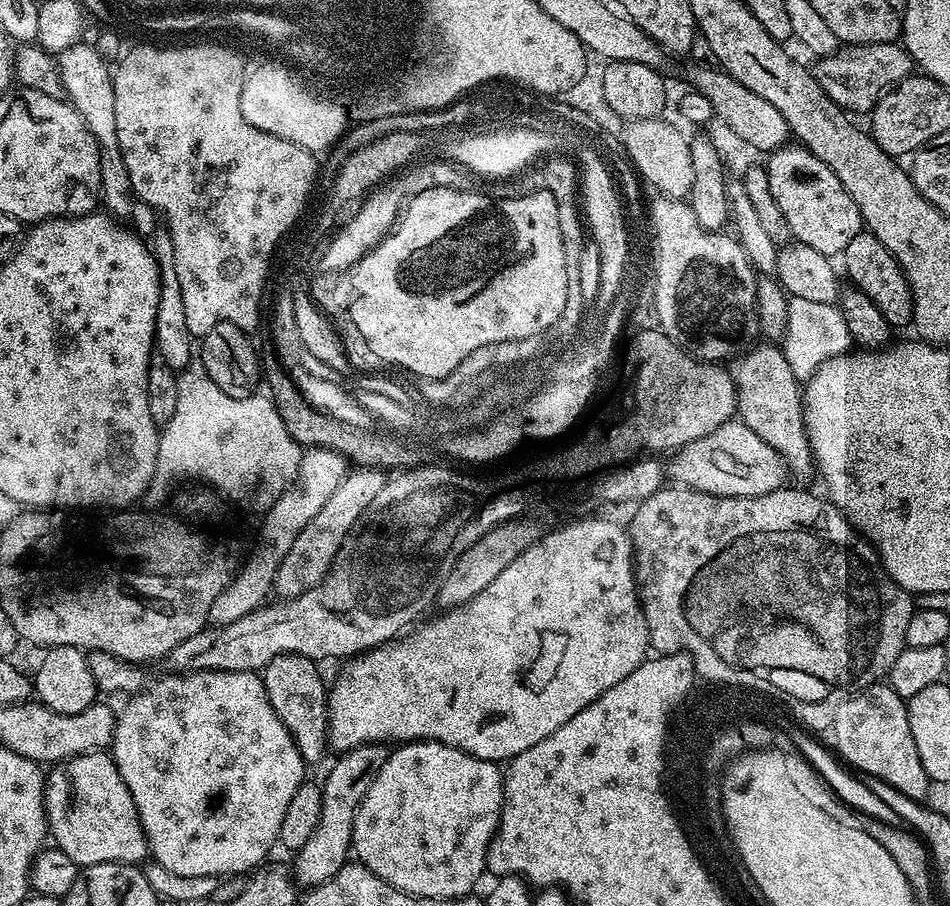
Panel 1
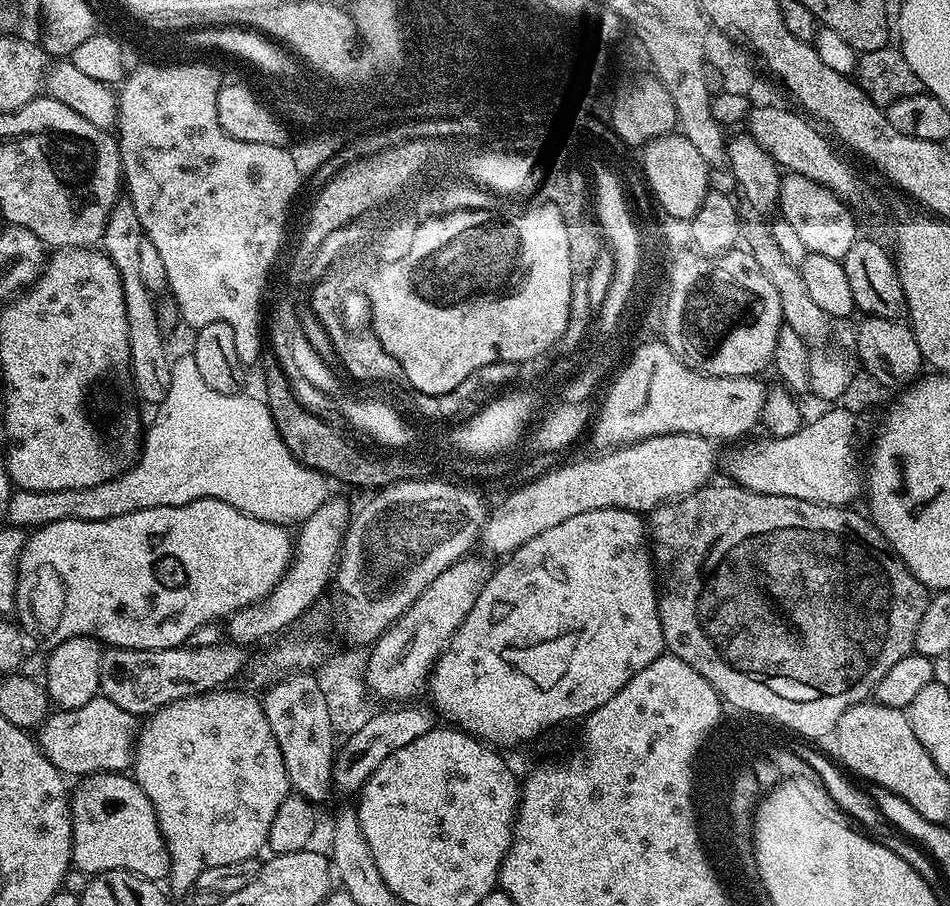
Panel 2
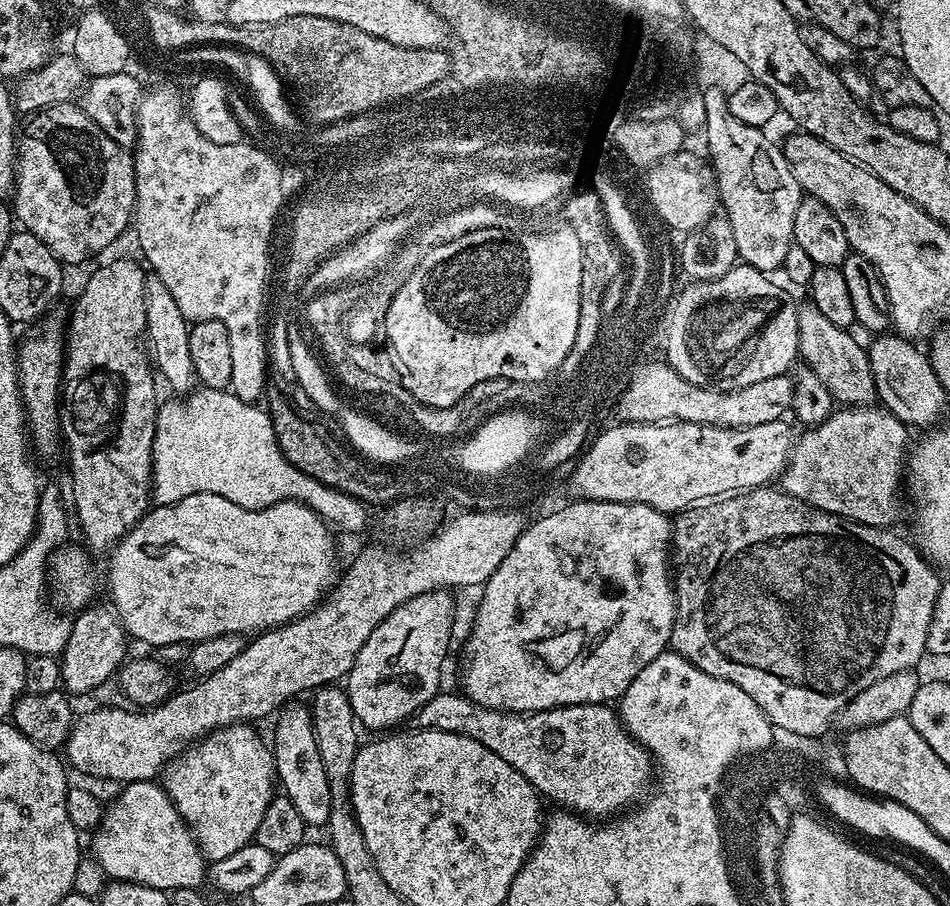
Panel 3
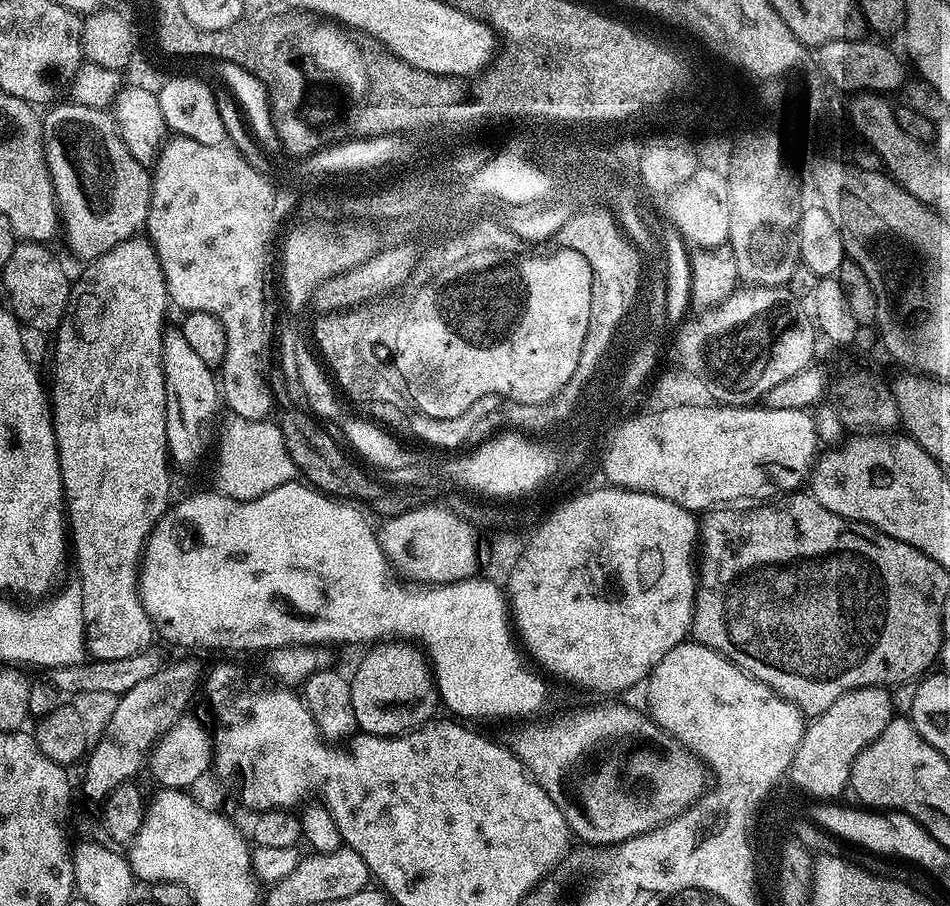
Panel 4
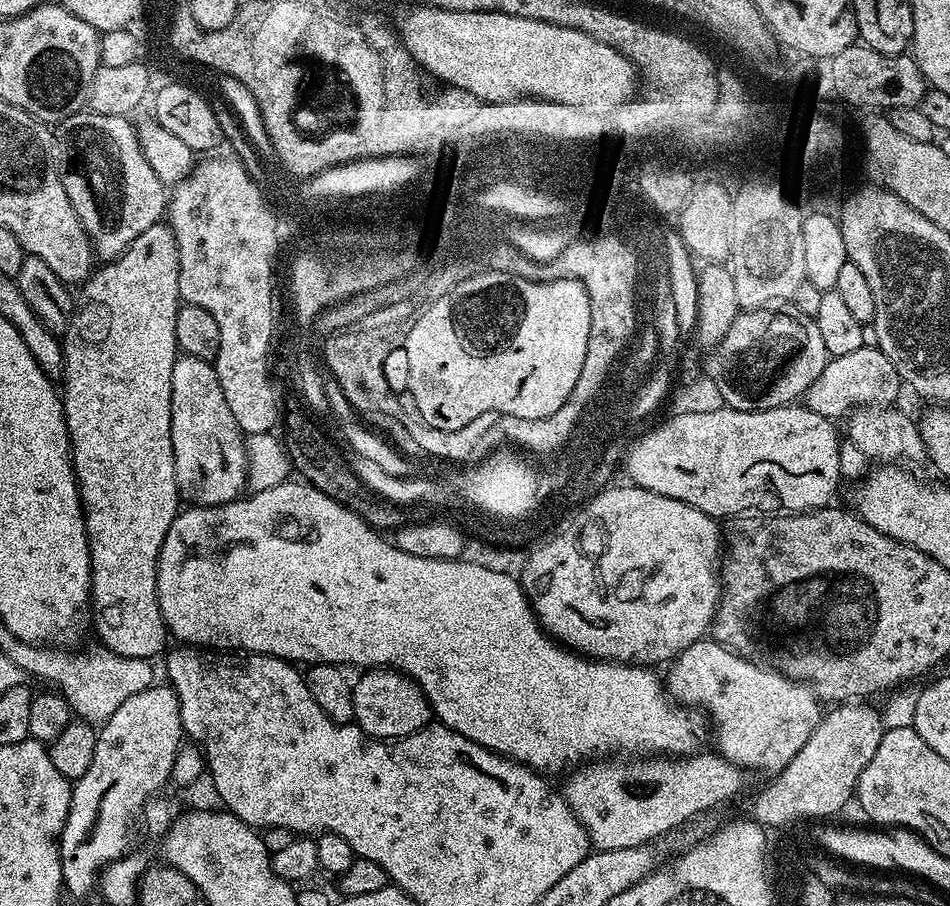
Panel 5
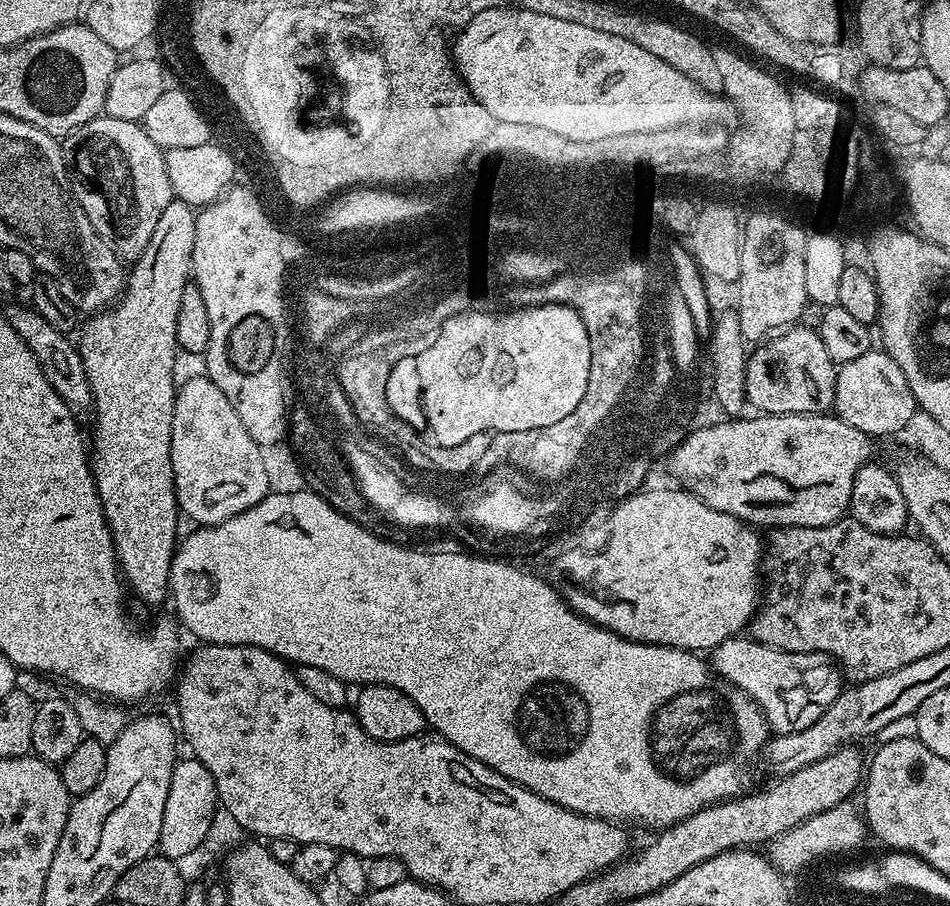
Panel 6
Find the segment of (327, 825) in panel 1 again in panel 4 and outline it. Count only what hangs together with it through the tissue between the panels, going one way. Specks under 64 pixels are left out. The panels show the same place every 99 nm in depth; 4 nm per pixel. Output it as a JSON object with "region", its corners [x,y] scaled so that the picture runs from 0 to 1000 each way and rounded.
{"region":[[[623,777],[620,781],[606,781],[603,786],[589,786],[586,790],[577,790],[574,795],[564,795],[568,792],[556,792],[547,799],[533,816],[534,825],[549,842],[557,857],[566,863],[566,868],[571,868],[571,872],[575,872],[575,876],[579,876],[579,881],[583,881],[583,890],[587,890],[587,894],[592,894],[592,903],[596,903],[598,908],[598,917],[603,924],[606,923],[619,934],[635,934],[638,932],[654,932],[663,925],[667,925],[672,921],[680,921],[684,916],[697,913],[703,906],[708,905],[711,901],[717,901],[723,892],[733,886],[743,873],[743,864],[741,865],[741,857],[743,850],[739,843],[712,816],[711,812],[704,810],[700,805],[694,804],[686,791],[674,786],[669,781],[664,781],[661,777]]]}

